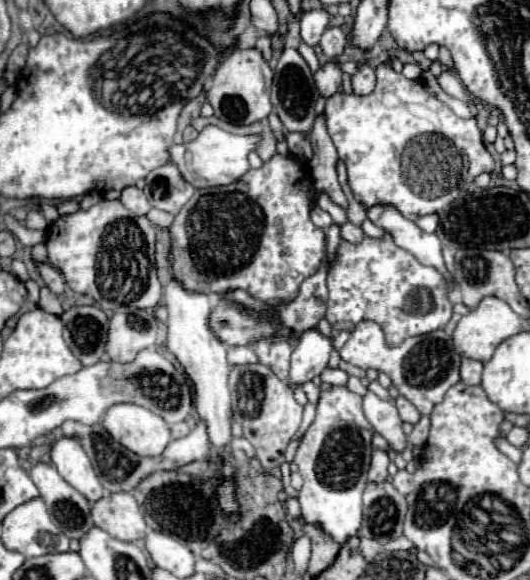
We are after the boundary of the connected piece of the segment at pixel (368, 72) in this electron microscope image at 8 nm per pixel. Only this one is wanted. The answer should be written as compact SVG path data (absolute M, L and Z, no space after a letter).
M362 65L356 75L352 75L352 87L356 95L368 95L376 87L376 77L374 69L370 65Z

